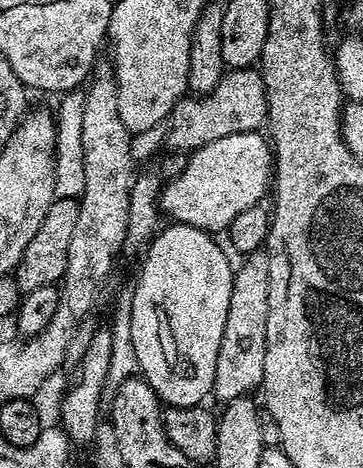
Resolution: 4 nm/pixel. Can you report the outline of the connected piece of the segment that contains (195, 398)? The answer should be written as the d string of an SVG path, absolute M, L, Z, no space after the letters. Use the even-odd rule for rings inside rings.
M169 223L154 236L144 250L145 262L141 265L141 274L137 277L137 286L133 289L133 301L128 302L131 315L131 343L135 347L137 367L140 376L145 378L148 385L157 392L158 397L166 406L191 407L200 405L213 391L215 383L215 359L219 359L219 343L223 343L223 326L227 323L227 307L231 307L231 287L233 286L233 270L228 266L226 256L216 246L214 234L206 233L204 229L196 229L194 225L178 225Z

